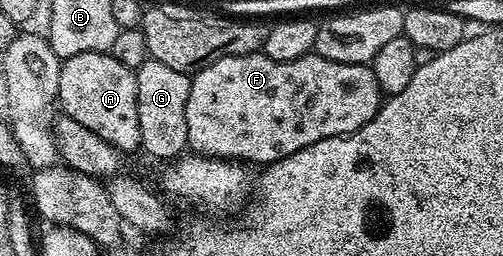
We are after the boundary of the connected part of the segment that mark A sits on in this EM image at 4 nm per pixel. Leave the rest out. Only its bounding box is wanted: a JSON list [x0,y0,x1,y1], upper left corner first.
[58,52,141,154]

